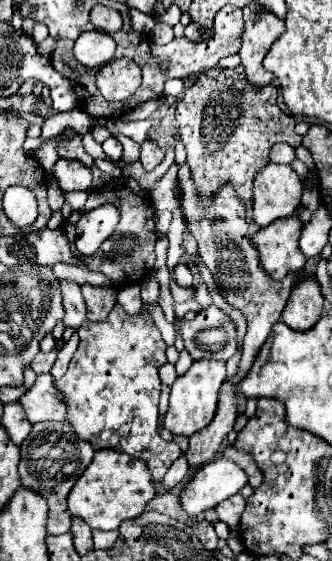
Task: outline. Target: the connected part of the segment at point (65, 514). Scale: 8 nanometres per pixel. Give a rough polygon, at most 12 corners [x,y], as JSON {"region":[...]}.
{"region":[[69,423],[35,425],[21,485],[47,499],[47,533],[71,529],[67,495],[93,459]]}

